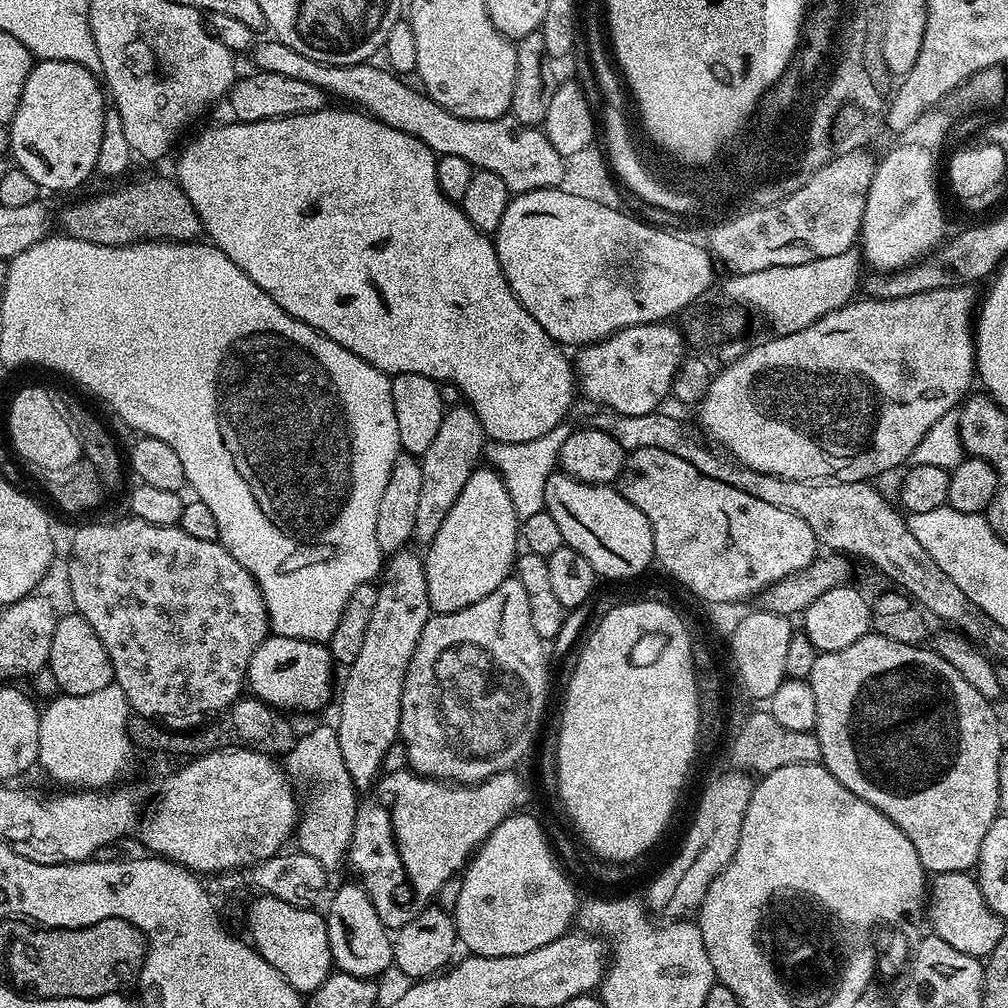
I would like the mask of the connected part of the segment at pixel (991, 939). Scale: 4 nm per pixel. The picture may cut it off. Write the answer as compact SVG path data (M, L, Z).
M940 872L931 879L926 900L926 922L931 926L931 933L949 943L954 950L977 958L986 958L1006 934L1003 917L990 911L979 881L968 872Z

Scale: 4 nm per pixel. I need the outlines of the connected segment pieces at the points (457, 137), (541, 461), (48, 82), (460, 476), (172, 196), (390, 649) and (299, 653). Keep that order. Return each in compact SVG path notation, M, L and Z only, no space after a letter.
M267 39L261 44L259 41L250 52L250 57L256 63L253 65L259 71L310 82L310 86L318 86L331 97L338 96L342 99L339 101L357 106L386 126L418 138L437 157L455 154L457 158L466 158L466 162L470 162L473 169L490 170L498 174L498 178L506 182L509 193L519 194L560 187L565 158L554 150L554 145L543 127L518 122L511 114L493 120L458 118L458 114L450 114L450 110L438 106L438 102L431 100L427 92L419 87L411 88L404 81L407 79L401 78L387 67L379 68L376 62L327 64L314 58L306 58L306 54L298 54L298 50L290 50L290 46L278 39Z
M565 422L554 426L554 430L550 430L550 434L542 434L542 438L534 438L534 442L496 444L487 449L487 459L492 459L489 460L491 467L495 468L504 480L519 520L523 521L530 518L530 514L545 511L546 482L552 477L553 471L557 467L562 442L566 442L566 438L570 438L570 434L574 431L573 425L570 424Z
M41 60L33 63L30 78L26 78L26 86L22 86L18 110L8 128L10 156L15 167L30 174L30 178L34 178L41 190L48 191L49 188L52 192L68 192L71 188L78 187L88 175L96 172L105 111L105 89L101 81L90 74L90 70L65 60Z
M460 402L457 408L449 407L442 418L442 426L438 426L438 434L434 437L434 442L430 442L426 454L419 457L422 466L422 491L414 517L415 543L418 542L421 546L431 544L434 534L438 534L438 529L442 527L442 522L446 522L446 514L450 514L450 506L458 502L458 494L462 494L462 486L470 482L470 474L476 471L485 452L486 437L478 414L464 402Z
M148 176L101 196L76 200L58 212L58 228L65 236L98 246L139 244L146 240L192 242L202 232L198 214L194 206L190 206L190 198L186 198L175 179L168 177L167 180L164 176Z
M411 547L401 548L391 553L382 568L378 580L374 614L370 614L370 623L366 626L366 634L362 637L362 651L353 664L347 665L348 677L344 680L344 689L339 689L340 721L334 727L338 743L342 748L342 757L357 789L368 790L381 775L386 750L397 743L400 735L400 715L402 714L402 690L406 682L406 674L410 666L410 658L418 646L418 638L426 626L429 616L433 615L428 601L428 587L424 573L424 556L412 552Z
M272 634L260 643L258 650L254 650L246 684L250 692L252 688L251 695L255 699L271 704L277 710L301 708L304 712L312 712L322 707L331 696L333 699L332 668L332 653L323 643Z

